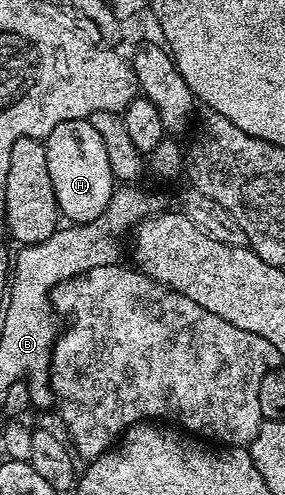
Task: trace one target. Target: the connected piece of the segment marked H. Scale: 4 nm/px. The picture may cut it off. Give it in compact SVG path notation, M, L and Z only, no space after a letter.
M88 118L64 120L58 126L54 126L54 130L48 137L52 139L52 148L44 144L44 153L46 154L46 166L52 164L50 182L54 186L59 215L61 217L69 216L68 220L77 224L89 224L108 209L104 200L110 202L112 197L108 193L108 174L112 171L112 167L110 166L110 158L106 154L106 146L102 142L98 130L94 130L91 119Z

